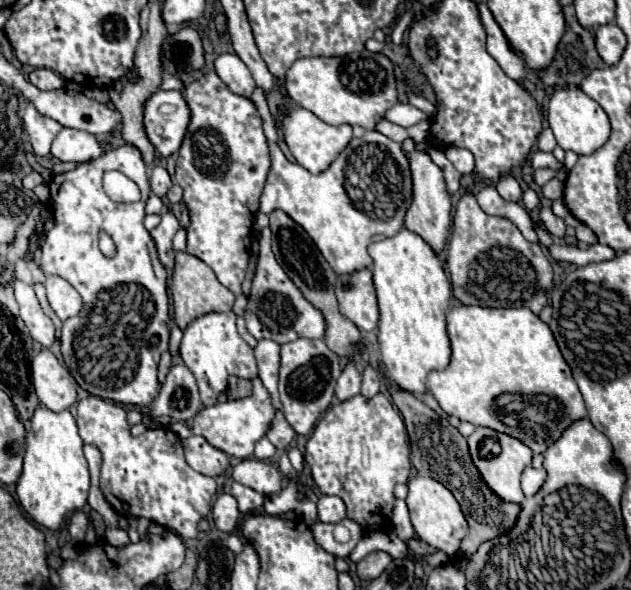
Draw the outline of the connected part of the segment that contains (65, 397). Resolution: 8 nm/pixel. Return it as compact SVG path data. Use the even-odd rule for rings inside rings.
M50 350L34 356L32 384L40 402L52 412L62 412L76 404L76 380Z

